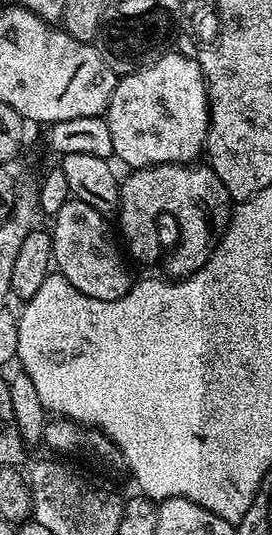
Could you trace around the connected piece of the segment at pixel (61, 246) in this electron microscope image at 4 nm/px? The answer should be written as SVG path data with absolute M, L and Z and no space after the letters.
M64 199L55 215L55 224L50 224L49 227L51 253L58 274L65 276L69 285L85 293L85 297L97 297L101 301L125 297L133 279L132 276L127 276L127 267L123 264L124 252L117 243L115 248L115 243L111 240L111 231L107 228L108 216L93 209L93 205L85 205L85 201L80 199Z

